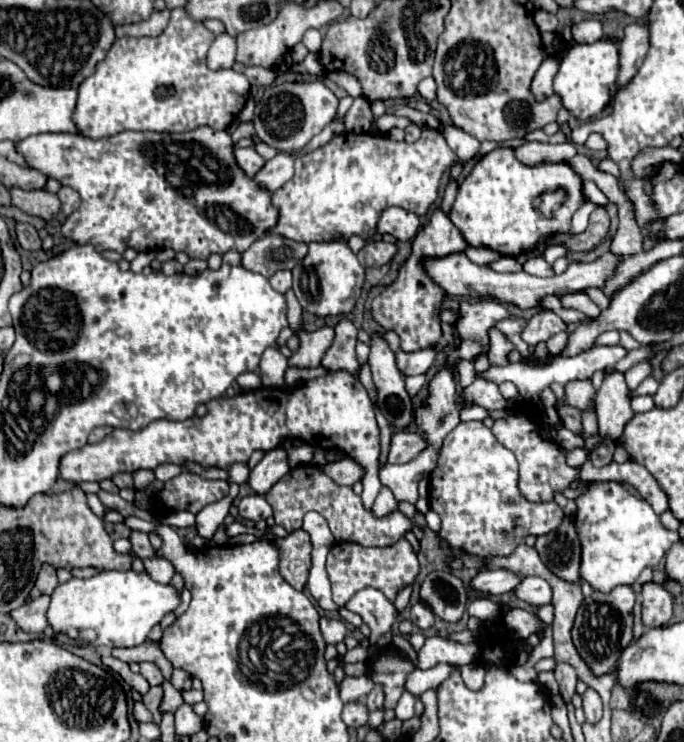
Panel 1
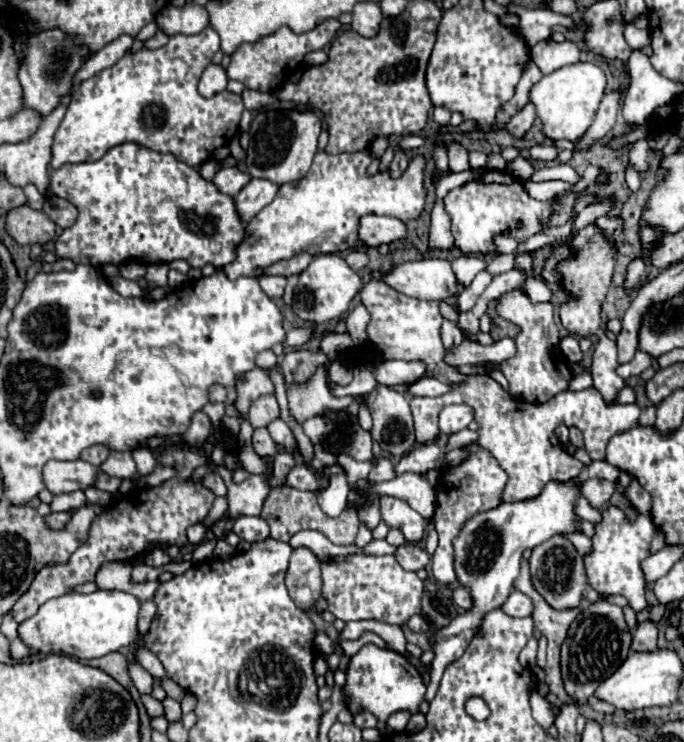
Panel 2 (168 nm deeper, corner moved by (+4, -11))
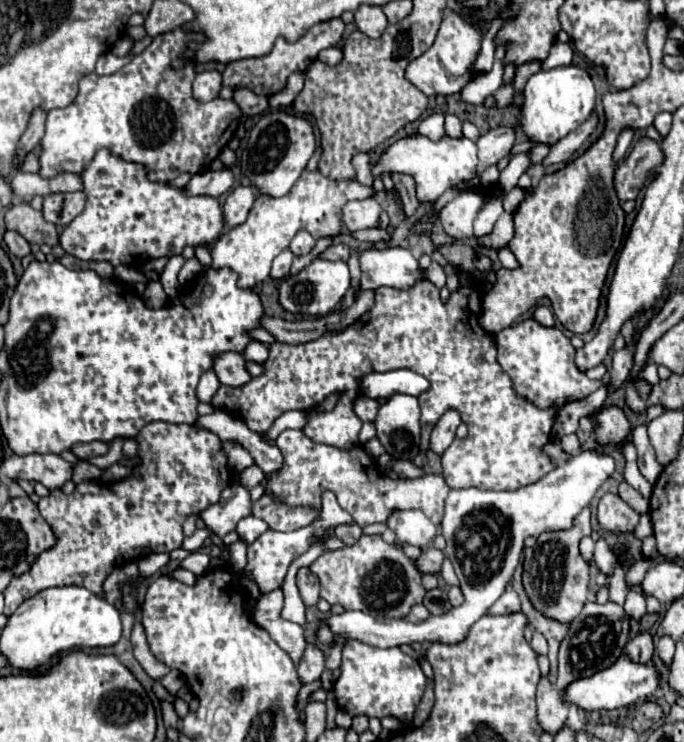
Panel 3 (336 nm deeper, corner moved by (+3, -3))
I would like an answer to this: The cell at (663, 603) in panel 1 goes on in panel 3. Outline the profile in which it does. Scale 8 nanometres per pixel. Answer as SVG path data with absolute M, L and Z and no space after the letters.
M639 633L629 639L625 651L633 663L649 663L653 657L653 637L649 633Z

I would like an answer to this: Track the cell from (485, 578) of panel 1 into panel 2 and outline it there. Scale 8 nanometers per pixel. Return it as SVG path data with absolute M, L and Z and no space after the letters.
M456 585L452 599L454 599L454 603L456 603L458 607L462 607L462 609L470 609L470 607L472 607L472 595L470 595L470 591L468 591L466 587L462 587L462 585Z

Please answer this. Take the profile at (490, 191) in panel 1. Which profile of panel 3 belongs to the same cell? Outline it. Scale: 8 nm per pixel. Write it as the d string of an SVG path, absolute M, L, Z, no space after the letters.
M467 191L455 197L439 211L439 221L449 237L465 241L473 237L473 219L481 211L485 203L485 195L477 191Z

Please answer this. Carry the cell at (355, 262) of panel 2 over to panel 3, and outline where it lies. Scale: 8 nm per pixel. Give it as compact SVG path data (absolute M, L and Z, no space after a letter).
M333 243L331 247L327 247L321 255L319 255L319 259L327 259L327 261L347 261L349 259L349 247L347 245L343 245L343 243Z

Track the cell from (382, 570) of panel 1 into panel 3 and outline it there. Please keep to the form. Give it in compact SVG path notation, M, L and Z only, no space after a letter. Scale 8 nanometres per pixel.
M361 535L351 547L323 553L309 565L309 571L319 577L321 597L331 605L339 603L345 611L355 609L367 615L403 619L425 597L421 575L413 561L403 551L385 543L381 535Z

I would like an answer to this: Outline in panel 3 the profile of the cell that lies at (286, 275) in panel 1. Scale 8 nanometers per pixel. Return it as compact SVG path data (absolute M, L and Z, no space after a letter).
M285 249L281 251L275 259L273 259L273 267L271 267L271 277L275 279L283 279L289 275L289 269L291 269L291 261L293 261L293 251Z

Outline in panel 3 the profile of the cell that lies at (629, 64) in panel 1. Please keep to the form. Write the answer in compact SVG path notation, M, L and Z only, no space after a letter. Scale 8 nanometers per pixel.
M593 113L581 127L577 127L577 129L571 131L567 137L563 137L563 139L559 139L555 145L551 145L547 157L545 157L541 163L543 163L543 165L565 163L565 161L585 143L585 139L593 133L595 125L597 125L597 115Z

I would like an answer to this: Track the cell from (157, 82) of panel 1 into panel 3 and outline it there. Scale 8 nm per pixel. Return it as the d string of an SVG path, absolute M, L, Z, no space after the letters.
M173 29L173 31L169 31L169 33L157 35L157 37L151 41L151 45L149 45L143 53L135 55L135 57L133 57L123 69L119 69L117 73L105 75L105 77L99 77L99 75L91 73L91 75L83 77L81 83L79 83L79 95L77 95L75 103L69 105L69 107L63 107L63 109L53 109L53 111L47 113L47 127L45 127L45 135L43 135L43 139L41 139L41 155L39 155L39 171L37 171L37 173L39 173L43 179L51 179L51 177L59 175L61 171L65 171L65 173L77 173L77 175L79 175L79 173L83 173L83 169L93 161L93 157L95 157L95 153L97 153L99 149L109 149L111 155L117 155L117 157L121 157L121 159L125 159L125 161L129 161L129 163L141 163L141 165L149 171L149 179L159 181L159 183L173 181L173 179L175 179L177 175L181 175L181 173L191 173L191 175L195 175L195 173L205 171L205 169L219 157L221 149L223 149L223 147L231 141L231 137L235 135L237 125L239 125L239 115L241 115L241 111L239 111L239 107L237 107L233 101L223 101L223 99L215 99L215 101L209 101L209 103L199 103L199 101L195 101L193 95L191 95L191 83L193 83L193 79L195 79L195 65L185 65L185 67L181 67L181 69L171 69L171 61L173 61L173 59L177 59L177 57L181 57L181 55L185 55L185 57L189 57L189 59L193 57L193 53L187 49L187 41L191 41L191 39L201 41L203 37L201 37L201 35L187 35L187 33L183 33L181 29Z

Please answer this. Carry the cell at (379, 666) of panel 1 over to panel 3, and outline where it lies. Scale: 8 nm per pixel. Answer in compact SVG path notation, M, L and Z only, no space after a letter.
M345 641L341 653L341 675L333 685L337 707L351 717L395 717L401 723L409 725L413 721L415 707L419 705L425 691L425 675L419 663L413 657L405 655L399 647L379 649L359 641Z

